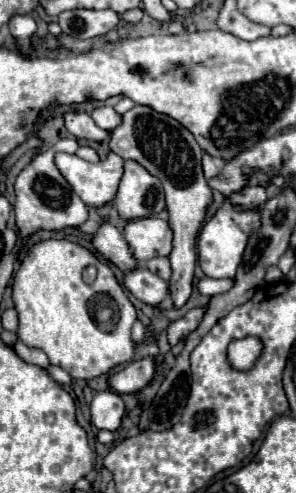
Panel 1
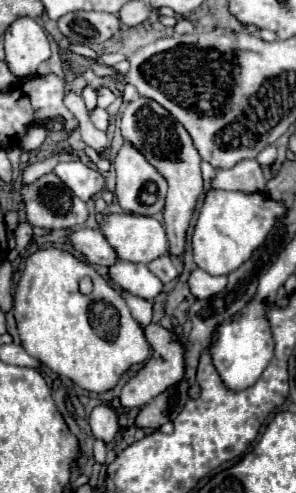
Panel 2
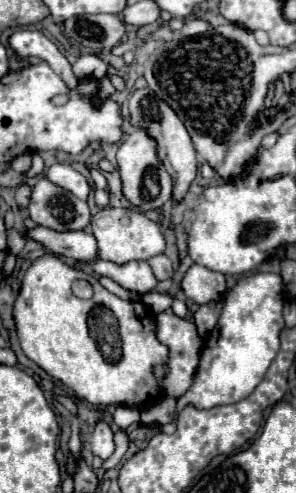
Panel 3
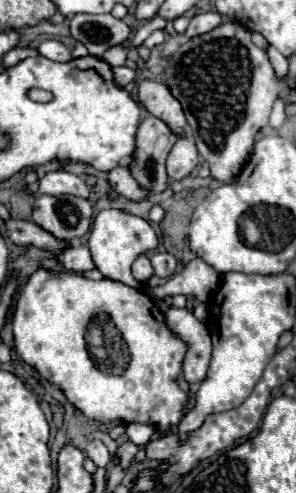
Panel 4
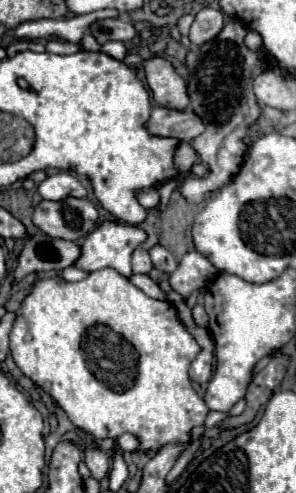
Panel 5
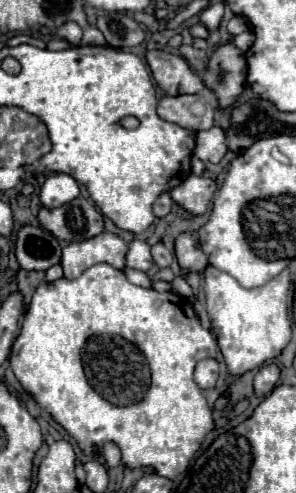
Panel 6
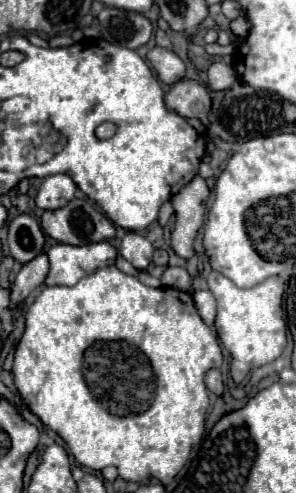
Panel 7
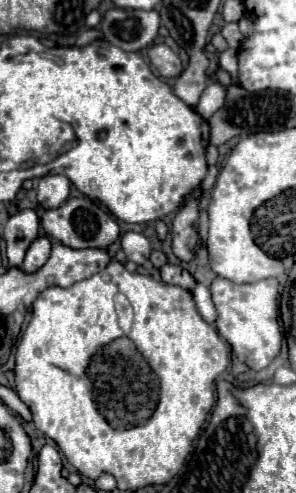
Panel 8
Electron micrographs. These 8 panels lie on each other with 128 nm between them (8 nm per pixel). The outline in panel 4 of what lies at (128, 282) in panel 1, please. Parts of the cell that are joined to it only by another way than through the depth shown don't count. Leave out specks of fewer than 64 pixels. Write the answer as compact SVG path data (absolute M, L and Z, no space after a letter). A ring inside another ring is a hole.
M74 242L72 248L64 248L64 252L56 252L56 260L68 272L84 272L84 270L94 268L94 262L90 258L90 250L80 242ZM140 254L140 256L136 258L136 262L132 264L132 274L134 274L134 278L136 278L140 284L146 284L146 282L148 282L148 278L154 274L148 254Z

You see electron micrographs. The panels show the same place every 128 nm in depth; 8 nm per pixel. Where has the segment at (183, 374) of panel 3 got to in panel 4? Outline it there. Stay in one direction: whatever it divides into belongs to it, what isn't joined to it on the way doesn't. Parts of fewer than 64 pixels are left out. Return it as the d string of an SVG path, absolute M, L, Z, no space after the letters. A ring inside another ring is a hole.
M174 308L164 314L172 332L188 342L188 352L184 358L184 378L190 384L202 382L208 374L208 364L212 358L212 340L206 326L194 318L186 308Z

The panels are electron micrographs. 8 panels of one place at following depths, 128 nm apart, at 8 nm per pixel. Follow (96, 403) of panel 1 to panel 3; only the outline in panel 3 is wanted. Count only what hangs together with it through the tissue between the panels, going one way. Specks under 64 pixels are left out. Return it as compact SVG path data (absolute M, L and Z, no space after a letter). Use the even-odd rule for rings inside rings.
M98 422L96 428L94 428L94 434L90 438L90 450L94 456L102 458L102 460L108 460L114 452L114 442L112 442L112 430L106 422Z

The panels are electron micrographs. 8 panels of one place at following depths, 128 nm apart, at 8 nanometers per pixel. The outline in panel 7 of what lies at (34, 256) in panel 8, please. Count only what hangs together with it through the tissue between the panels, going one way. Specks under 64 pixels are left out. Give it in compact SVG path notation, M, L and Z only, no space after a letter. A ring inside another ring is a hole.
M46 252L38 254L34 260L30 260L28 264L22 266L22 270L18 272L14 284L12 284L12 306L22 304L36 288L42 286L46 274L48 274L48 258Z

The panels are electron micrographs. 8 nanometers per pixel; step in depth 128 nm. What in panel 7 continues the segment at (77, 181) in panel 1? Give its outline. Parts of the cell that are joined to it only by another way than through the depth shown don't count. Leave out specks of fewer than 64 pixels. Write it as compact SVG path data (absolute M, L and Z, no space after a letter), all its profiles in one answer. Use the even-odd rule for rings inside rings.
M54 174L42 180L36 194L36 206L42 210L56 210L74 198L76 184L66 174Z

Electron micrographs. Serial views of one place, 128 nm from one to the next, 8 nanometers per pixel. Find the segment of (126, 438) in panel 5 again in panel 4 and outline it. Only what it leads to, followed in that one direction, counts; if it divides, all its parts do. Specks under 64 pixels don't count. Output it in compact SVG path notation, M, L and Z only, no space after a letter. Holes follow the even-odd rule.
M128 424L126 426L126 434L128 434L128 440L140 448L144 448L150 440L152 440L152 434L154 430L150 426L144 426L144 424Z

